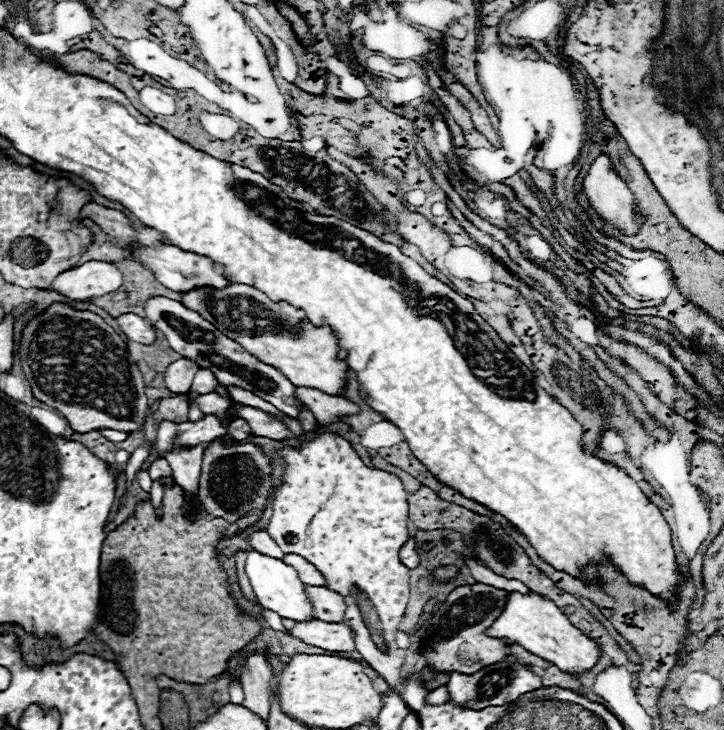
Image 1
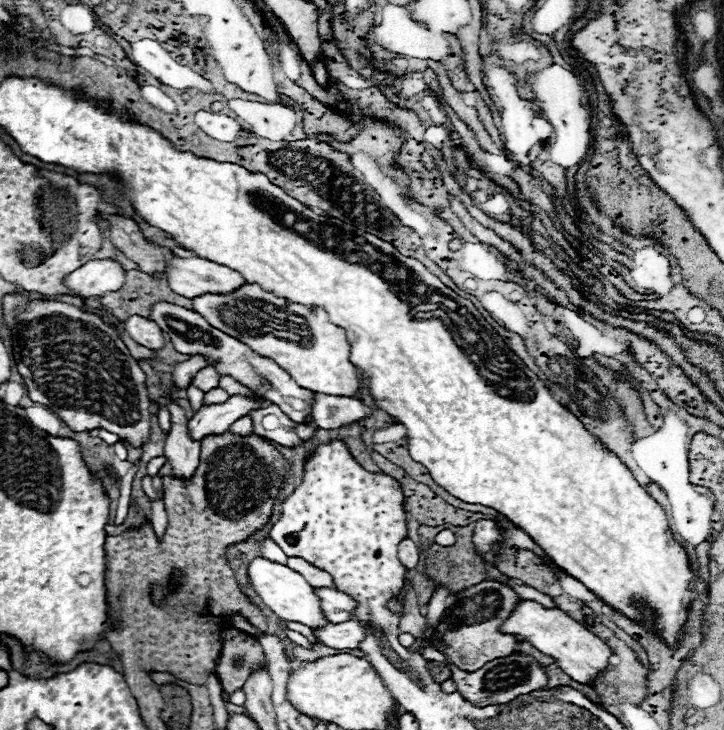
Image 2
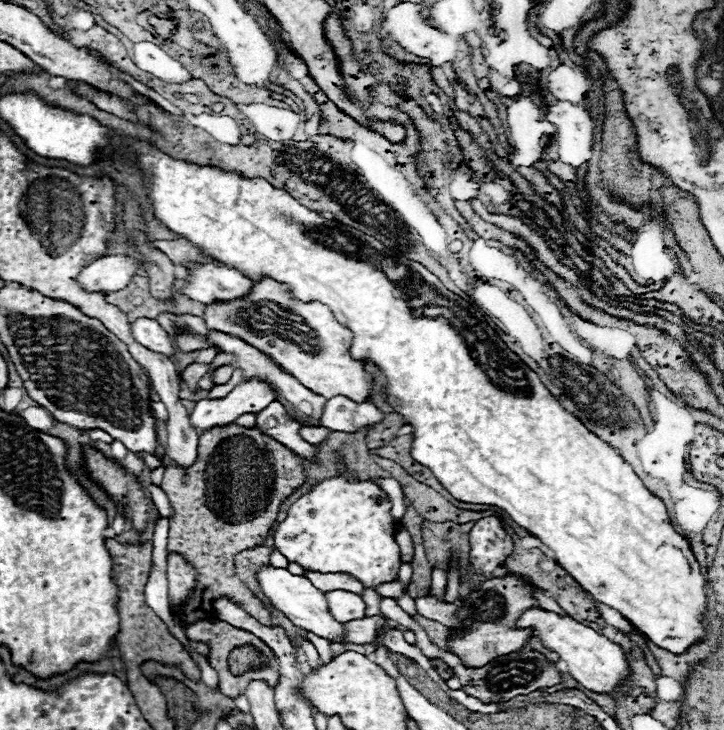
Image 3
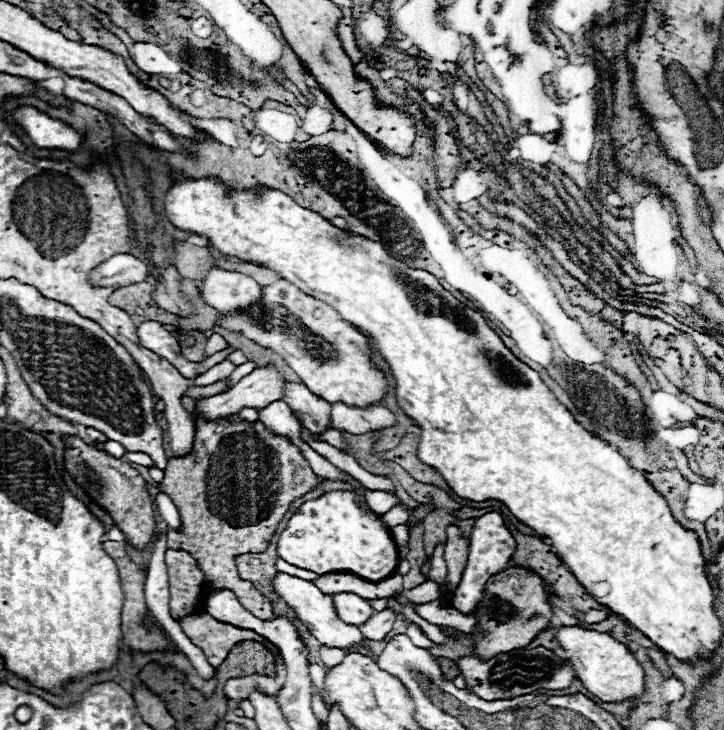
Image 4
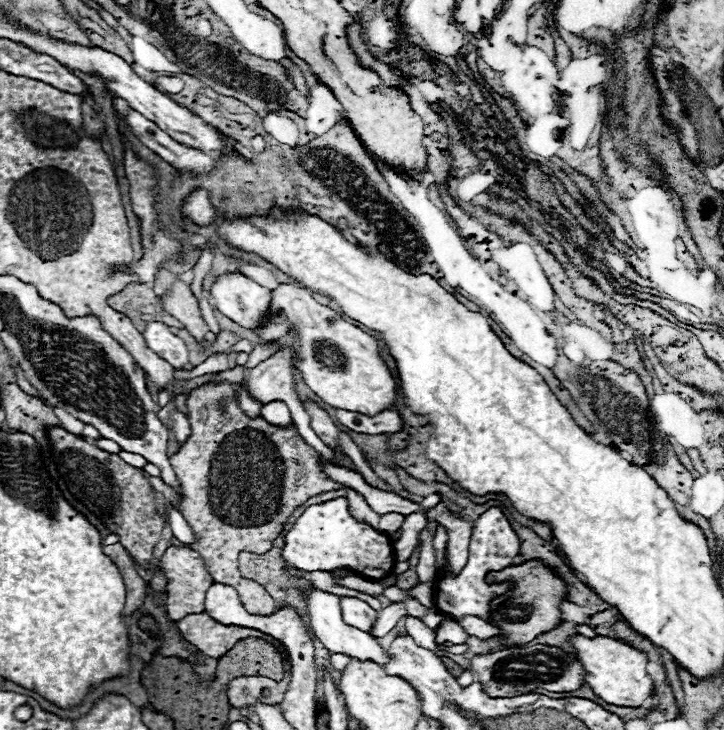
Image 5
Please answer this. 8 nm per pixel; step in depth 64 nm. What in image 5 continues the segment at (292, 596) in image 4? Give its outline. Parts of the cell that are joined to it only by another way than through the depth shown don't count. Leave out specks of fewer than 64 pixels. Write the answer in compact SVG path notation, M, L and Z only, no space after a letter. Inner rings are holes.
M308 588L304 590L304 598L306 598L306 612L308 612L308 626L312 628L312 634L332 652L344 652L348 656L356 656L358 660L372 660L376 664L386 664L386 652L378 646L378 640L368 636L368 632L358 630L354 626L348 626L342 620L342 612L340 612L340 600L334 594L322 592L322 590L314 590Z

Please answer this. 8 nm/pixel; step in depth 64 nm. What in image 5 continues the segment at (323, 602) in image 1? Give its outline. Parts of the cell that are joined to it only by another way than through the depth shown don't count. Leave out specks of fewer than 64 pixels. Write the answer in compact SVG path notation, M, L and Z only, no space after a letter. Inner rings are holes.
M342 596L340 598L340 608L342 608L342 618L346 624L352 624L354 628L360 630L368 630L372 628L372 624L376 622L378 612L372 610L366 602L362 602L360 598L350 598L350 596Z

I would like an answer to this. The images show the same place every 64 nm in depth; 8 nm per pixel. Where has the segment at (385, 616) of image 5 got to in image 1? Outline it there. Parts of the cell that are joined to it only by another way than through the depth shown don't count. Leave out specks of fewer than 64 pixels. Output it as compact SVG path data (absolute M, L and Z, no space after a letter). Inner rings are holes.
M296 622L290 630L292 638L322 648L330 652L350 652L354 650L354 636L346 624L340 622Z

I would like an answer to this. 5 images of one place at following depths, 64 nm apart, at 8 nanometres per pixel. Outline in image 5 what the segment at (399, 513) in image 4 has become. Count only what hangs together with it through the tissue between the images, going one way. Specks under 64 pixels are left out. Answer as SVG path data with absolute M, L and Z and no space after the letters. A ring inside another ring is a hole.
M382 516L380 518L380 530L392 534L394 530L398 530L402 526L402 522L404 522L404 516Z

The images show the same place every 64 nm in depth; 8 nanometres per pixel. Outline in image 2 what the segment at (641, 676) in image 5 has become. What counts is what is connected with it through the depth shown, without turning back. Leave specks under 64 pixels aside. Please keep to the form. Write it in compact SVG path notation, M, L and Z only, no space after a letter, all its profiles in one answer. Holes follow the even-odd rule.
M520 600L506 622L500 626L500 630L504 634L516 636L520 642L530 642L542 654L552 656L562 672L582 684L590 684L596 674L608 666L608 660L612 656L612 650L598 636L572 620L566 612L562 612L560 608L544 608L536 600Z

